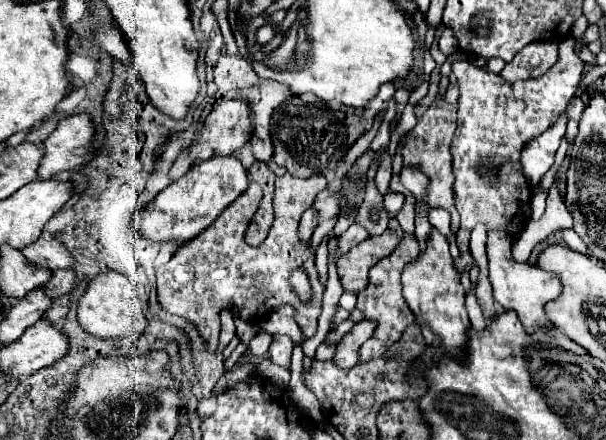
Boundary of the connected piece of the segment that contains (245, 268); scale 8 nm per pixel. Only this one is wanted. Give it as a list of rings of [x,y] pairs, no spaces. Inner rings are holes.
[[[290,173],[276,177],[274,223],[270,227],[270,235],[258,247],[250,247],[244,243],[244,231],[260,203],[260,187],[258,183],[250,181],[250,187],[234,203],[230,203],[208,229],[180,247],[172,259],[156,271],[160,307],[190,321],[202,335],[206,349],[216,351],[220,333],[218,313],[224,307],[240,307],[240,319],[258,319],[282,303],[296,303],[298,297],[294,291],[290,291],[290,275],[294,269],[302,267],[310,279],[312,297],[310,303],[302,303],[302,307],[298,305],[296,321],[300,329],[304,329],[304,335],[312,337],[318,327],[324,287],[318,283],[314,255],[310,253],[308,245],[298,239],[298,227],[302,213],[311,207],[314,195],[318,195],[327,183],[321,173],[307,179],[292,177]]]

